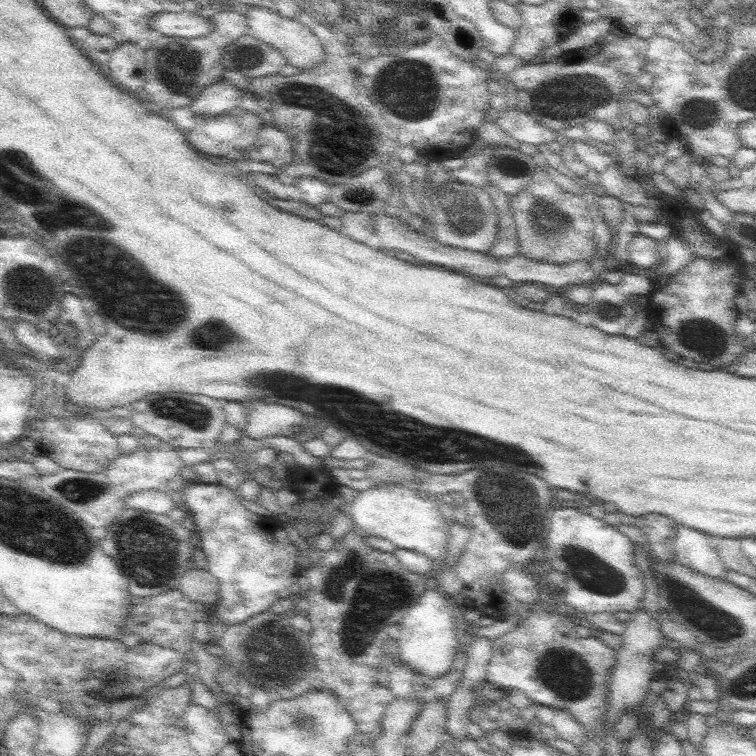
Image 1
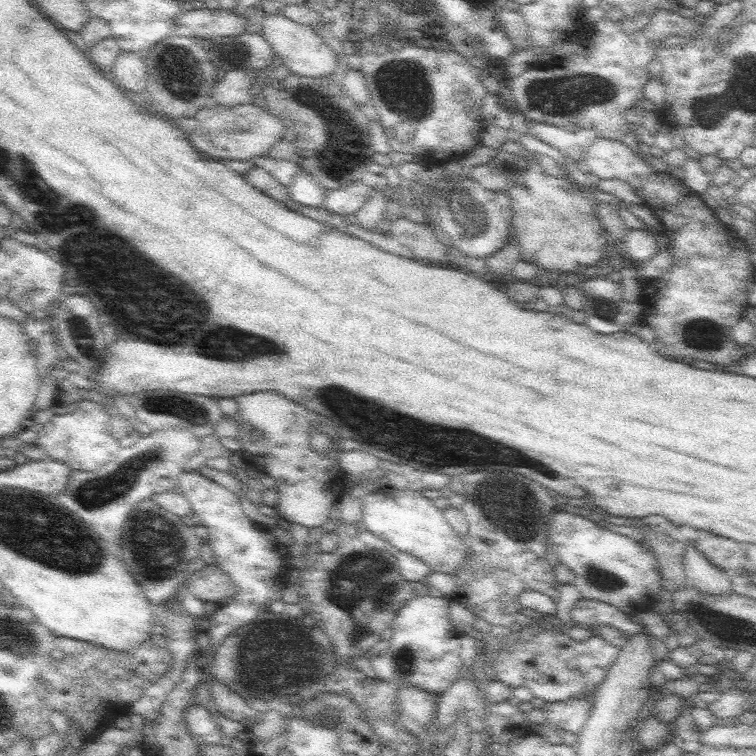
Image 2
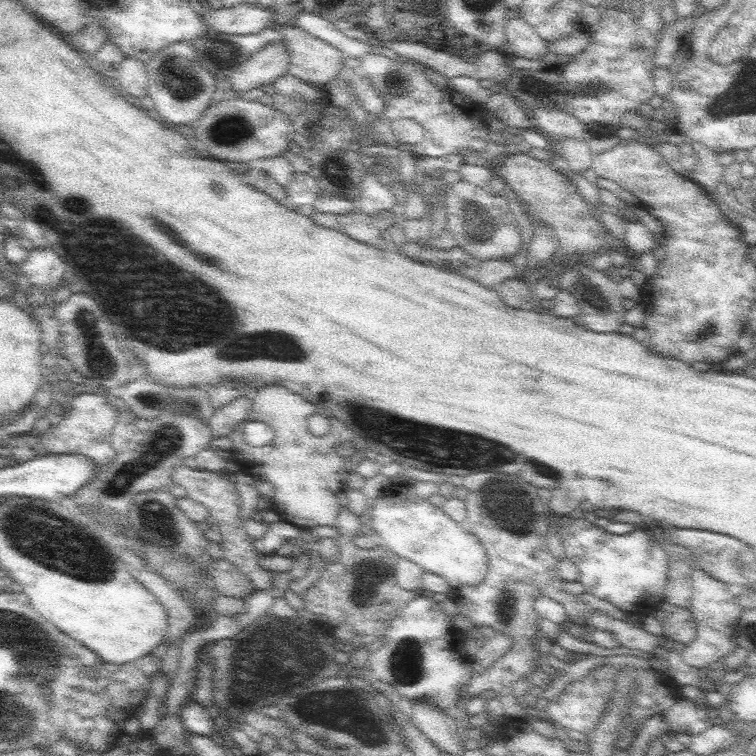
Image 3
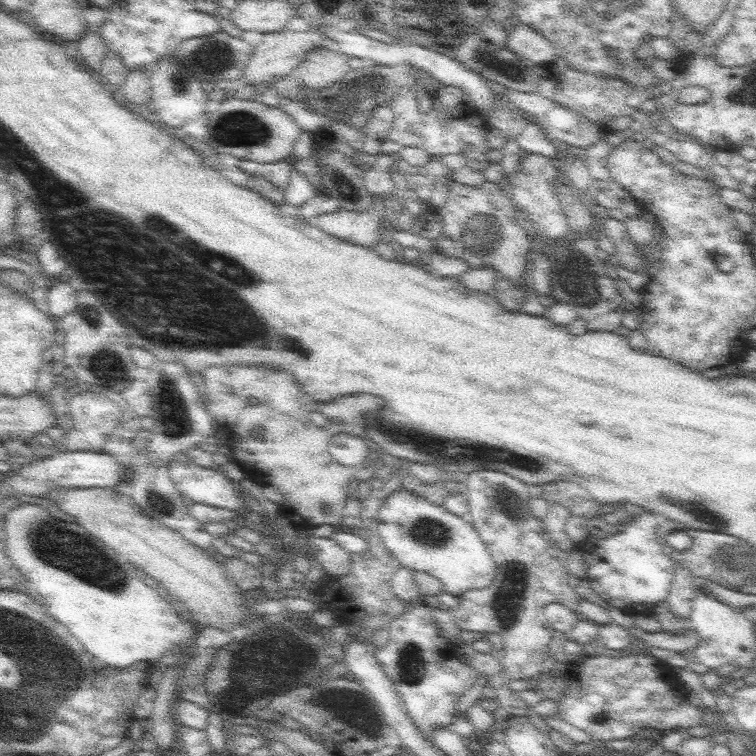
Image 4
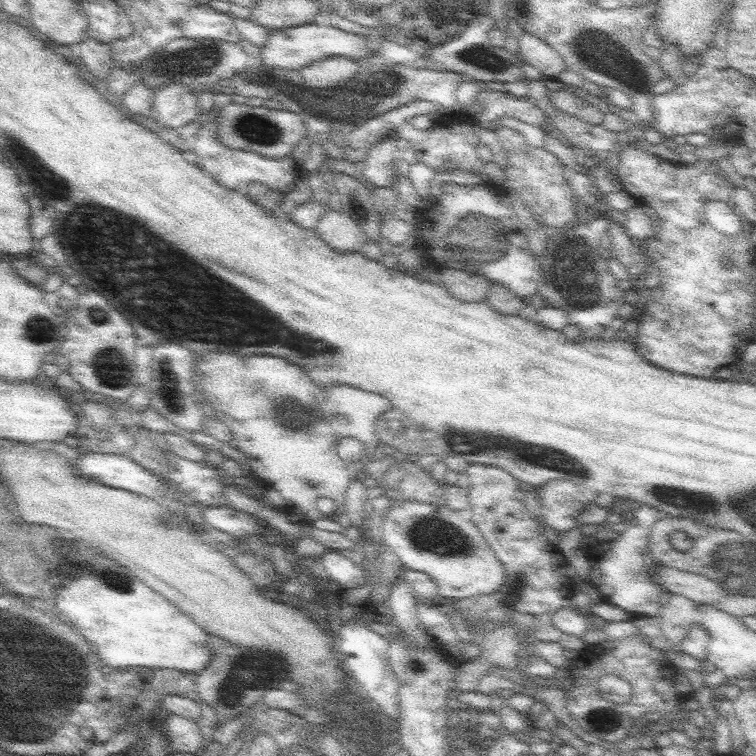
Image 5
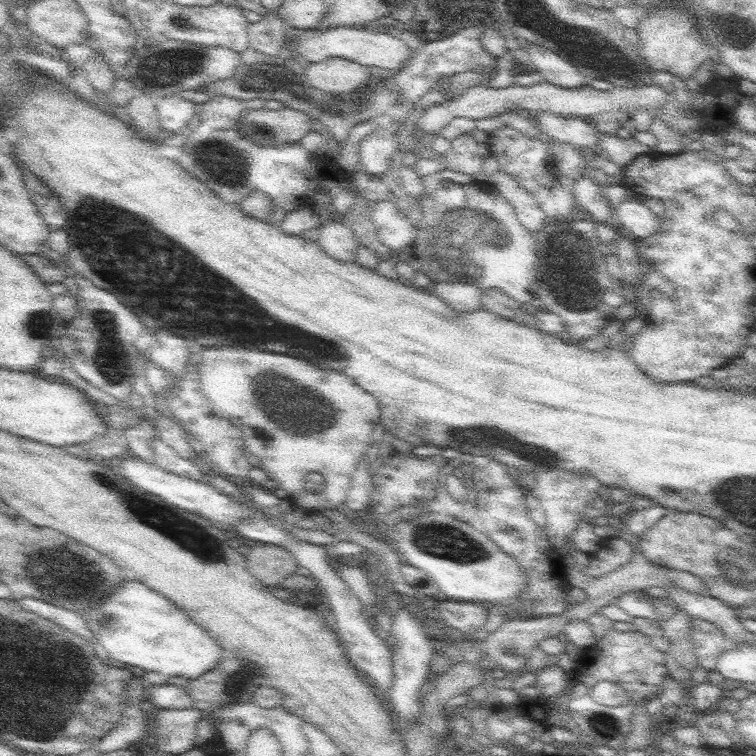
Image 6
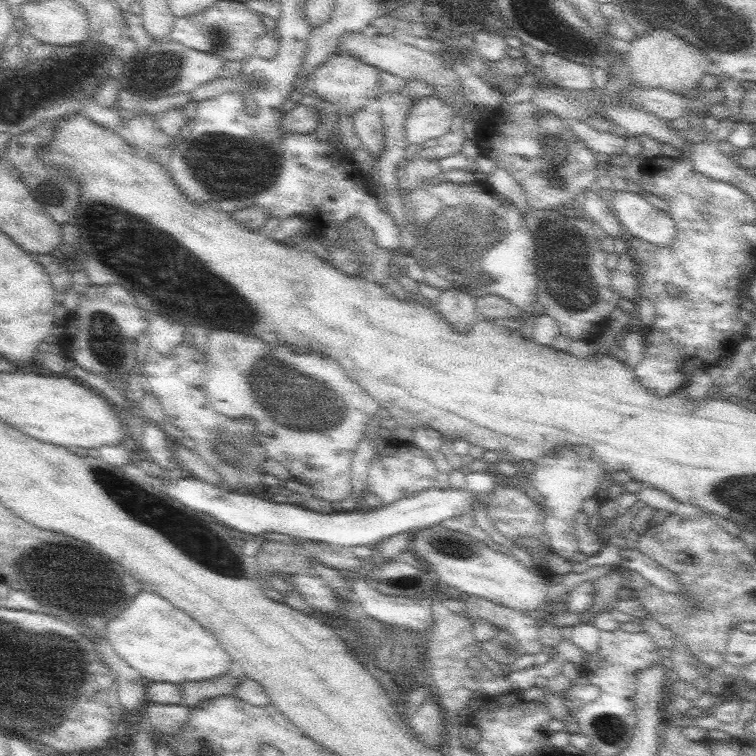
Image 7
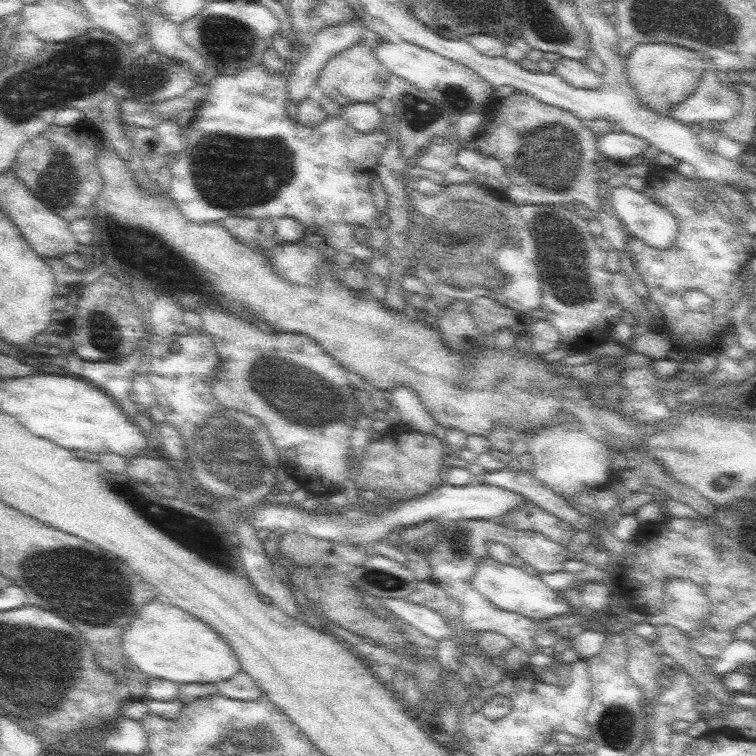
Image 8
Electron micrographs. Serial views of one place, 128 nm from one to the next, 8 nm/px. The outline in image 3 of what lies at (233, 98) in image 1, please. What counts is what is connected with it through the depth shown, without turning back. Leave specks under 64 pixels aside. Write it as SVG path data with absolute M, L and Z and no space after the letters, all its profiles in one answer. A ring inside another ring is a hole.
M281 41L268 43L231 75L231 89L234 93L246 94L254 88L270 87L271 82L288 73L288 64L284 44Z

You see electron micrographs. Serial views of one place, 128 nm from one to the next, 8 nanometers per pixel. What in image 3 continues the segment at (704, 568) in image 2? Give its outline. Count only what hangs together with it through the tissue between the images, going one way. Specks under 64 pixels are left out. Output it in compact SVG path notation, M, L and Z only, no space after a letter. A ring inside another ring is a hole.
M694 569L692 572L693 596L690 610L696 621L697 635L695 639L682 647L682 660L689 666L701 669L715 664L717 660L734 654L738 647L736 636L734 636L734 625L738 623L738 617L742 615L743 609L737 600L737 590L728 583L714 576L708 575L701 569Z

